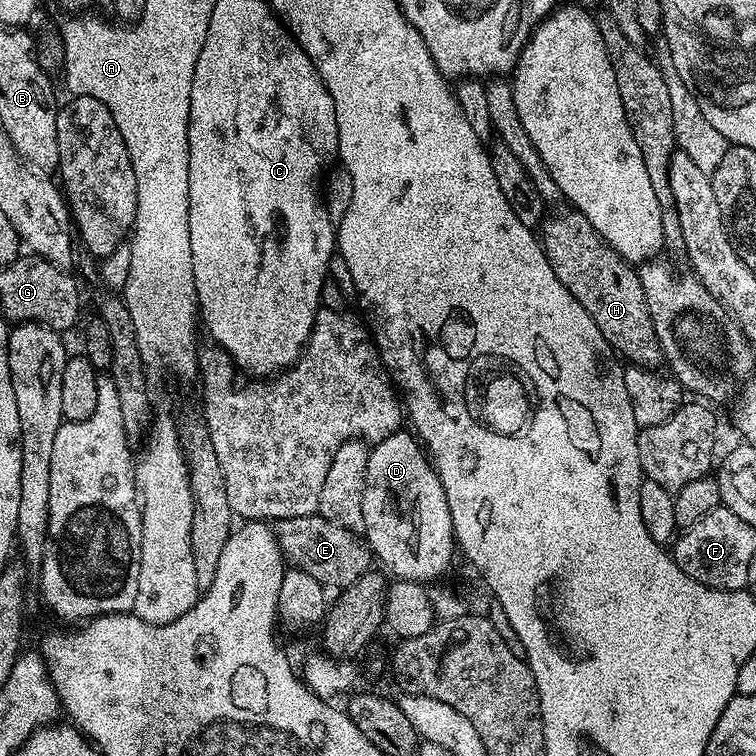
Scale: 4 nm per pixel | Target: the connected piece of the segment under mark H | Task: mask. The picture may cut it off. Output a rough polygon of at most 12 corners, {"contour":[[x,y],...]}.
{"contour":[[581,212],[544,253],[614,352],[659,367],[639,273]]}

